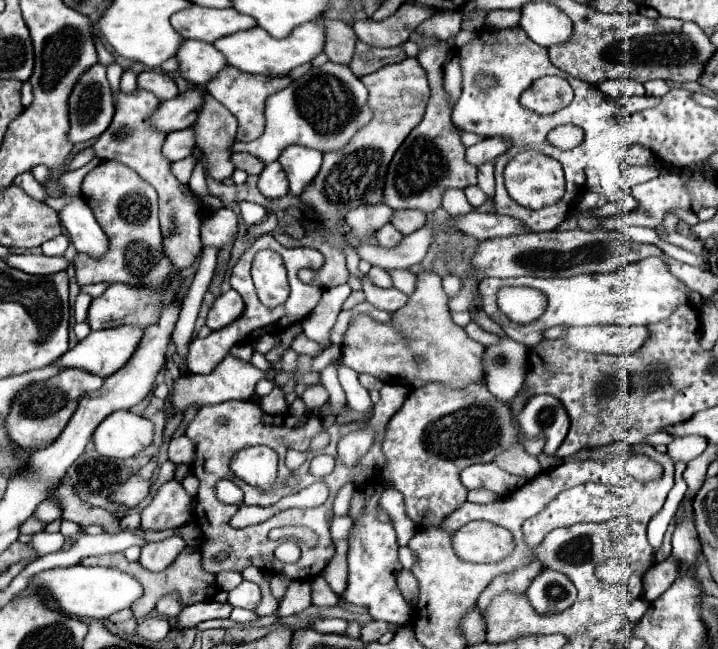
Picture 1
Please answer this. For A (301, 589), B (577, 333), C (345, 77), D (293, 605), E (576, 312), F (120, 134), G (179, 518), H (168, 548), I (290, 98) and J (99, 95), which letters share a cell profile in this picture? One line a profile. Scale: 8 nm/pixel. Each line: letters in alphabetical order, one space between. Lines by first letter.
A D
B
C I
E
F
G
H
J

